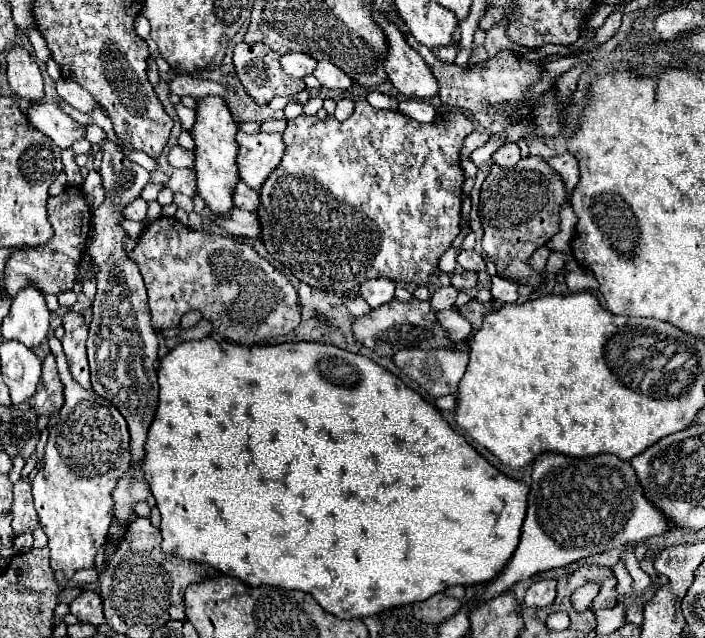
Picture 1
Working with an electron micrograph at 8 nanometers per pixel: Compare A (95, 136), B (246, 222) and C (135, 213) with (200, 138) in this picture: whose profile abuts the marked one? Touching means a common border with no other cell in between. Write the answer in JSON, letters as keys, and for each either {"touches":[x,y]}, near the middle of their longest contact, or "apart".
{"A":"apart","B":{"touches":[226,214]},"C":"apart"}

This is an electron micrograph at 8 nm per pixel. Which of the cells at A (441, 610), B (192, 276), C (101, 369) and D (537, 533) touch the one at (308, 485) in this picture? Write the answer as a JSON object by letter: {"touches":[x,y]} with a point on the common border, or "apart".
{"A":{"touches":[428,598]},"B":{"touches":[233,342]},"C":{"touches":[154,412]},"D":{"touches":[519,537]}}

